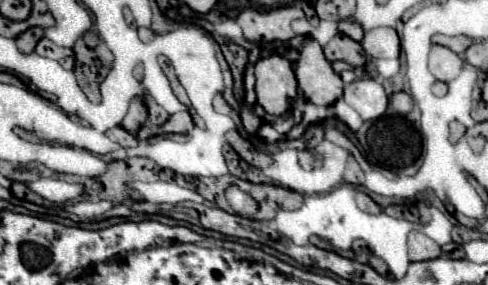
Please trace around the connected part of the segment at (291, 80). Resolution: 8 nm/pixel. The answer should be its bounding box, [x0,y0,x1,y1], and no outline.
[255,53,297,115]

